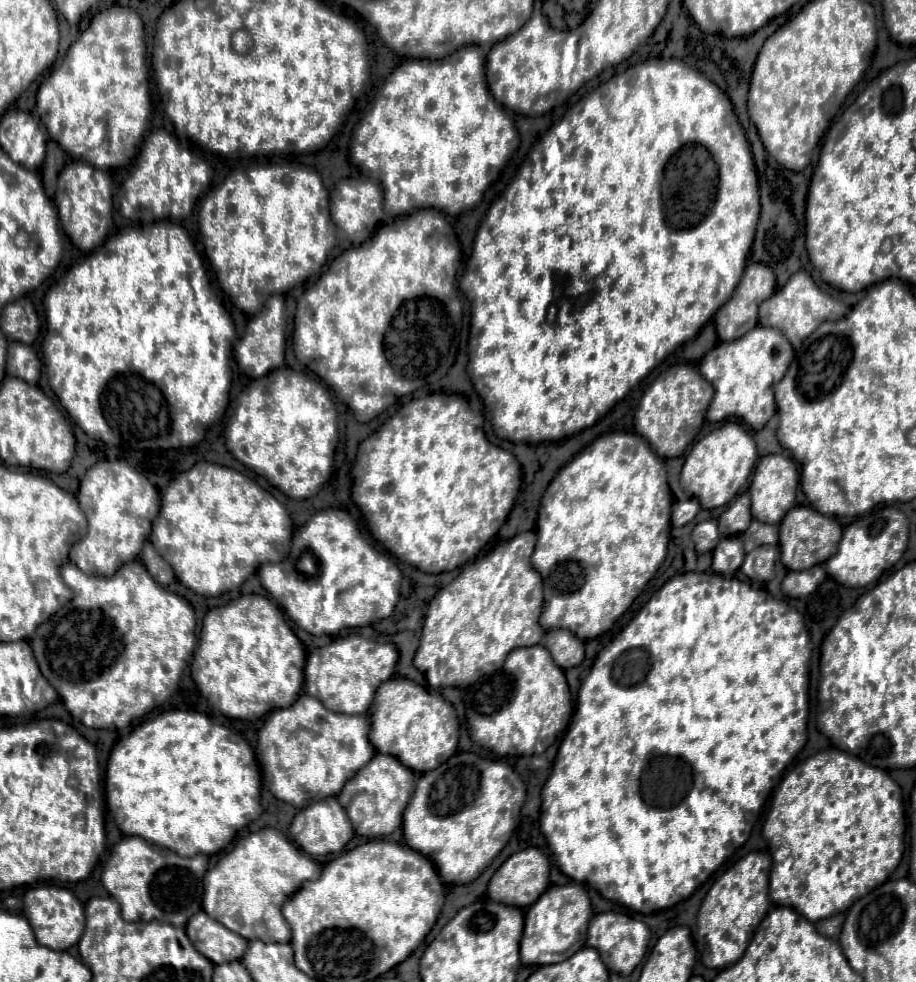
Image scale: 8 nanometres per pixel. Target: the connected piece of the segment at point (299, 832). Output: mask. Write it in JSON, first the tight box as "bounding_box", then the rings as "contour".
{"bounding_box":[291,796,353,856],"contour":[[[331,796],[327,800],[319,800],[299,810],[299,814],[291,822],[291,836],[301,846],[303,852],[311,856],[319,856],[319,854],[331,854],[331,852],[343,850],[345,844],[353,838],[353,828],[351,828],[351,822],[347,820],[343,806],[337,802],[335,796]]]}

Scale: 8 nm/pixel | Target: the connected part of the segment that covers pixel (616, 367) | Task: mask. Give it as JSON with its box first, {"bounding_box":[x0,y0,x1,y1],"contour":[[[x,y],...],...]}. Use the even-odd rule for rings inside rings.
{"bounding_box":[461,58,759,444],"contour":[[[652,58],[647,59],[643,62],[635,64],[629,67],[629,70],[625,70],[623,74],[617,74],[613,76],[609,82],[601,84],[599,88],[595,88],[590,92],[583,100],[579,100],[565,116],[559,124],[551,126],[551,130],[547,132],[547,136],[540,138],[533,146],[531,152],[525,160],[525,164],[521,166],[521,170],[518,169],[515,180],[509,184],[509,186],[496,198],[491,204],[487,212],[487,216],[483,220],[479,229],[477,230],[477,236],[475,236],[473,254],[467,262],[467,270],[465,270],[465,276],[461,280],[461,290],[465,292],[467,300],[471,302],[471,334],[469,334],[469,376],[471,376],[471,382],[477,390],[477,394],[483,398],[484,404],[484,423],[488,421],[497,438],[501,440],[507,440],[512,443],[528,443],[537,444],[545,441],[561,441],[564,438],[569,438],[585,428],[591,428],[601,416],[605,416],[618,402],[622,401],[631,392],[633,386],[639,385],[645,376],[648,374],[669,354],[673,352],[677,346],[685,344],[687,340],[691,340],[699,330],[701,326],[705,325],[705,322],[709,322],[715,316],[715,312],[729,300],[729,296],[733,294],[735,286],[739,284],[741,280],[741,274],[744,272],[747,260],[747,252],[753,244],[753,236],[755,236],[755,228],[757,228],[757,220],[759,220],[759,184],[757,184],[757,172],[755,172],[755,164],[753,164],[753,156],[751,156],[751,148],[749,148],[749,142],[745,138],[745,132],[743,128],[739,126],[739,120],[733,112],[733,106],[727,98],[727,94],[723,94],[723,90],[713,84],[709,78],[705,78],[699,70],[688,66],[683,60],[677,58]],[[679,222],[685,222],[685,236],[683,236],[683,230],[685,228],[675,228]]]}

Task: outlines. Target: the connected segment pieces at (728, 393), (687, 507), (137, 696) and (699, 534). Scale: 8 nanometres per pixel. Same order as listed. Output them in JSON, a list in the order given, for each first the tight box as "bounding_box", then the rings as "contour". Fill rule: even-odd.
[{"bounding_box":[699,326,793,430],"contour":[[[755,326],[751,332],[733,342],[719,342],[703,356],[699,364],[703,378],[715,388],[715,396],[707,410],[707,420],[721,422],[727,418],[739,418],[753,430],[761,430],[775,414],[773,386],[785,376],[791,358],[793,346],[775,328]]]},{"bounding_box":[671,498,699,526],"contour":[[[689,498],[685,502],[675,502],[673,506],[673,514],[671,514],[671,524],[673,526],[685,526],[687,522],[691,522],[695,518],[695,514],[699,512],[699,500]]]},{"bounding_box":[31,560,197,728],"contour":[[[141,560],[123,564],[111,578],[87,576],[75,564],[67,562],[61,568],[61,576],[73,590],[69,612],[51,616],[31,638],[41,674],[59,692],[65,708],[77,722],[87,728],[127,728],[139,716],[161,706],[177,690],[197,644],[193,606],[183,596],[155,582]]]},{"bounding_box":[691,520,719,554],"contour":[[[705,520],[705,522],[699,522],[699,524],[693,528],[691,538],[693,538],[695,550],[697,550],[699,554],[711,552],[711,550],[715,548],[715,544],[719,542],[717,520]]]}]

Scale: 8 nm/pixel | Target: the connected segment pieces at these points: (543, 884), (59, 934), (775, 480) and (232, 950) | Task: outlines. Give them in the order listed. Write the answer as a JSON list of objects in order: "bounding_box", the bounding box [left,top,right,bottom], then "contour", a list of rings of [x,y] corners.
[{"bounding_box":[487,848,549,908],"contour":[[[525,848],[521,852],[515,852],[507,862],[493,874],[487,894],[491,900],[507,904],[507,906],[517,906],[517,908],[527,908],[531,906],[549,886],[549,859],[539,848]]]},{"bounding_box":[23,884,85,950],"contour":[[[47,884],[47,886],[35,886],[27,890],[23,898],[23,912],[35,932],[37,944],[53,950],[67,950],[73,944],[77,944],[85,928],[83,904],[67,888],[61,888],[61,886]]]},{"bounding_box":[749,454,799,524],"contour":[[[781,454],[763,456],[755,468],[751,488],[749,488],[753,518],[759,522],[767,522],[767,524],[779,524],[795,502],[797,484],[799,484],[799,472],[791,458],[781,456]]]},{"bounding_box":[187,910,247,964],"contour":[[[203,910],[191,916],[187,922],[187,936],[195,948],[209,958],[213,964],[225,964],[231,960],[241,960],[247,940],[217,920],[211,920]]]}]

